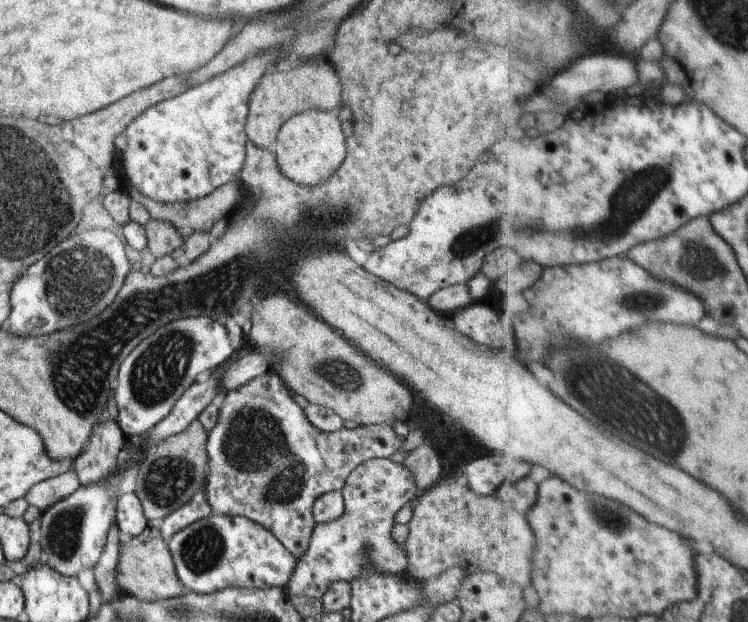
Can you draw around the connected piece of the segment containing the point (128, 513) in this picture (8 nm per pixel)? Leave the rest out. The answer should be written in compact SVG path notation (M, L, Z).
M126 492L117 499L115 524L123 539L139 536L147 528L147 519L135 493Z

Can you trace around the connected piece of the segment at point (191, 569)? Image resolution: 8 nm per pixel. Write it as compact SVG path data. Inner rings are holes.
M212 512L208 517L196 520L182 528L166 540L175 570L182 585L191 592L208 595L222 591L227 587L242 589L269 590L285 589L292 577L296 560L288 550L260 524L239 515L220 515Z

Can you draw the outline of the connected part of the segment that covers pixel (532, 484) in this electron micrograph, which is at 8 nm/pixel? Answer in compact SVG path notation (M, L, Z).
M539 477L526 478L516 484L502 484L496 496L506 504L516 504L520 512L530 512L539 500Z

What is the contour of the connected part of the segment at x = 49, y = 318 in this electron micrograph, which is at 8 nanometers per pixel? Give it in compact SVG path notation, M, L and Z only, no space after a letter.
M110 230L68 236L16 280L6 329L16 337L44 337L89 322L115 300L131 268L121 234Z

